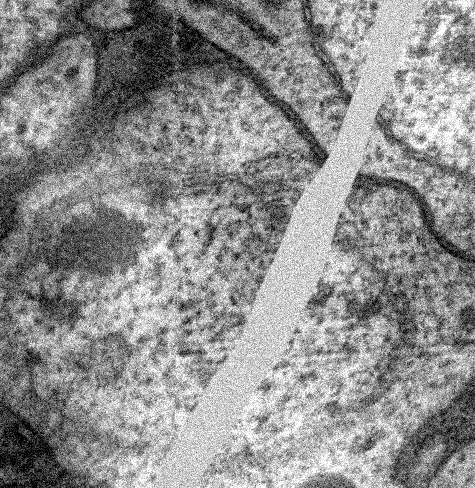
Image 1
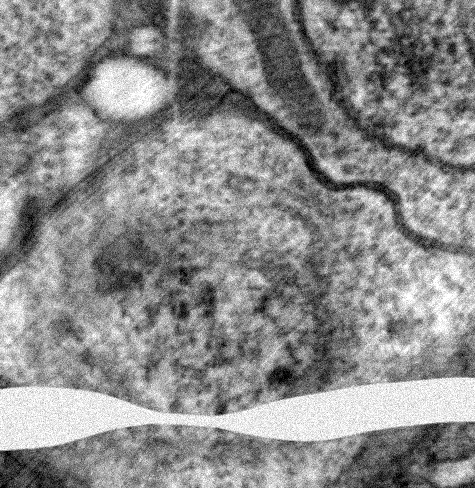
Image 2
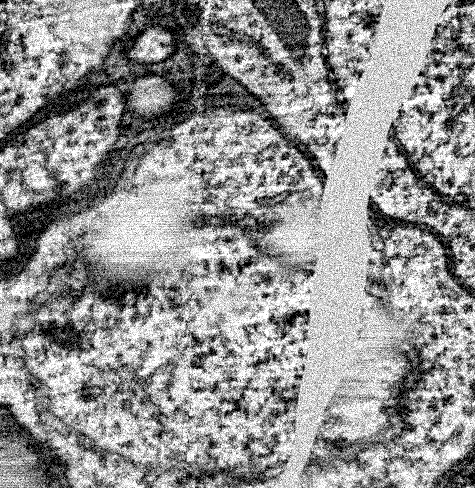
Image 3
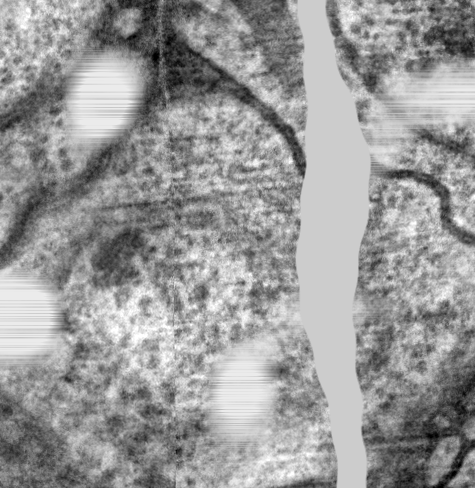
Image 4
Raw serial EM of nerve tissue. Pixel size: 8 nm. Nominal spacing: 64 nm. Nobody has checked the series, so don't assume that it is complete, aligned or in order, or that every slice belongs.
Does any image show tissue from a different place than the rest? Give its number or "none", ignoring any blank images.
none

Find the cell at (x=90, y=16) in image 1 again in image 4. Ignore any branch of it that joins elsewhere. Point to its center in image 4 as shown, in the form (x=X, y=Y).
(x=125, y=23)

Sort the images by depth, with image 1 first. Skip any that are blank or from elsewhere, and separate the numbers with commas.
1, 3, 4, 2

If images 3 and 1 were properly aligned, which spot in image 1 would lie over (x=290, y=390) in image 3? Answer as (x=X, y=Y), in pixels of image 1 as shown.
(x=310, y=367)

